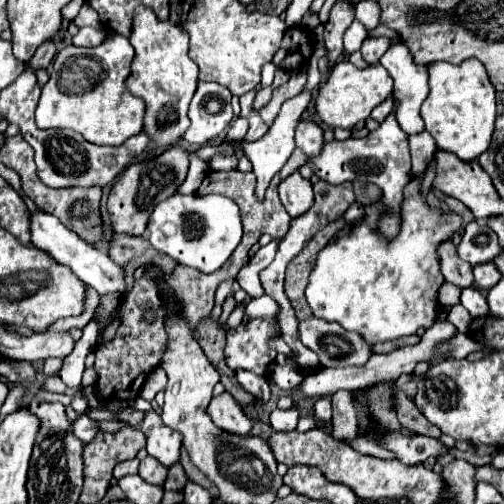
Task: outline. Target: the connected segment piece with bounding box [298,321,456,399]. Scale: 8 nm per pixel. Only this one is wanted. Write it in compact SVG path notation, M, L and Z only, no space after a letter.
M436 321L430 329L426 329L426 333L422 335L422 341L418 345L412 347L404 347L404 349L396 349L392 353L376 353L370 357L370 361L364 367L344 367L344 369L320 369L316 371L316 375L306 375L302 379L302 383L298 385L298 391L308 397L308 399L320 399L324 395L332 397L336 391L340 389L348 389L354 391L356 387L360 389L368 389L368 387L376 387L380 383L388 383L398 379L402 373L412 373L418 361L428 361L434 355L434 347L456 335L456 327L450 321Z

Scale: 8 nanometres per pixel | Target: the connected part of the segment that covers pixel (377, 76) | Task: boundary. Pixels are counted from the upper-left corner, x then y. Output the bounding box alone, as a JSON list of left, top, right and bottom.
[314,61,392,129]

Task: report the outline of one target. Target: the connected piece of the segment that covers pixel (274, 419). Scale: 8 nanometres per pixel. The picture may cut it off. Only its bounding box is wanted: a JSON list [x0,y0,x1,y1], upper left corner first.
[270,407,298,431]

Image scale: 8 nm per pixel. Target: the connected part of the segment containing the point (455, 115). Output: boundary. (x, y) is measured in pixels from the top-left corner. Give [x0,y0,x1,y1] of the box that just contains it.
[420,57,496,161]

